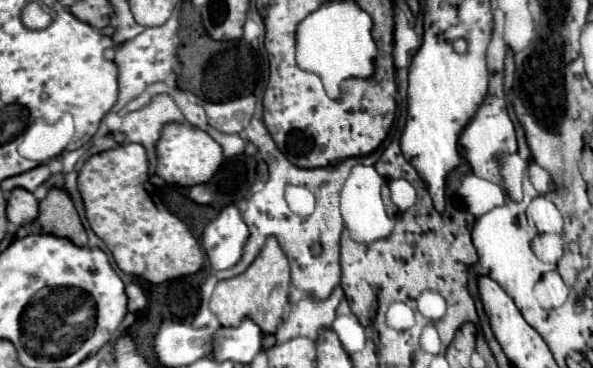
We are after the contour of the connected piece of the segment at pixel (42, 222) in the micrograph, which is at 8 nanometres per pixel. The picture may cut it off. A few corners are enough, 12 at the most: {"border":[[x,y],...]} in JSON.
{"border":[[51,189],[39,203],[39,233],[79,247],[87,233],[69,195]]}

